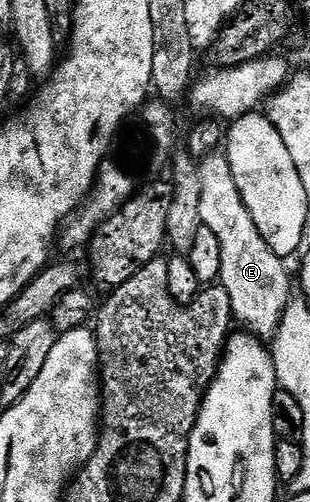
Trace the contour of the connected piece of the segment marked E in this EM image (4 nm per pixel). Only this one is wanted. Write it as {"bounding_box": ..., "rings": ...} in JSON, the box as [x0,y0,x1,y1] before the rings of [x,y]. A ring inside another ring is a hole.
{"bounding_box":[199,153,294,340],"rings":[[[221,153],[208,155],[200,160],[199,168],[202,179],[202,196],[199,199],[201,225],[215,233],[223,252],[219,283],[227,289],[227,297],[231,297],[233,318],[258,339],[272,340],[281,327],[281,318],[294,294],[289,271],[285,268],[286,260],[273,252],[267,241],[263,241],[239,193],[239,185],[235,185],[235,173],[231,173],[228,158]]]}

